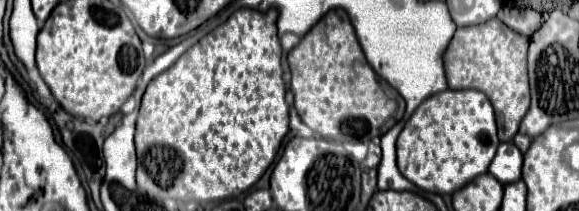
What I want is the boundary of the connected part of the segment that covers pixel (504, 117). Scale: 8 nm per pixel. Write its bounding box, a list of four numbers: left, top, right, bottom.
[443,17,529,141]

